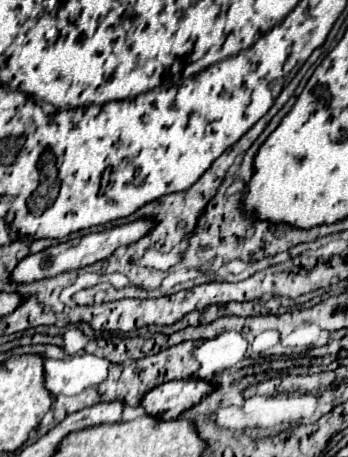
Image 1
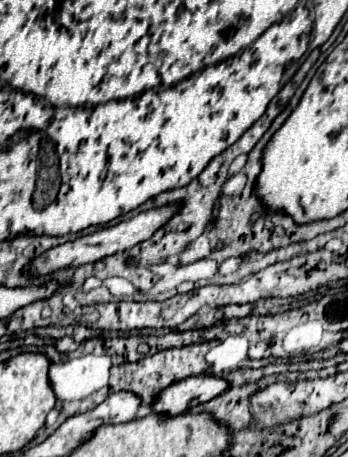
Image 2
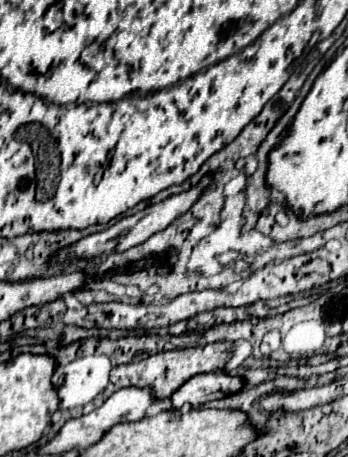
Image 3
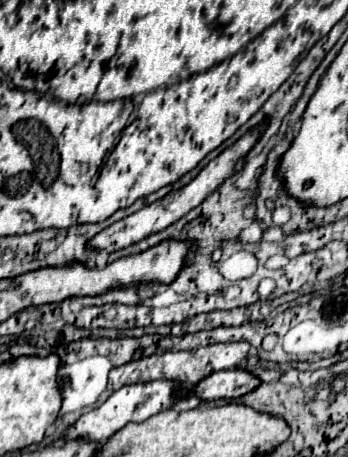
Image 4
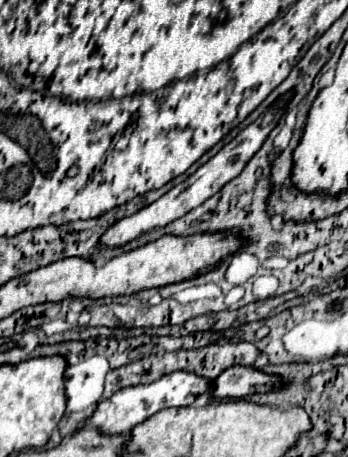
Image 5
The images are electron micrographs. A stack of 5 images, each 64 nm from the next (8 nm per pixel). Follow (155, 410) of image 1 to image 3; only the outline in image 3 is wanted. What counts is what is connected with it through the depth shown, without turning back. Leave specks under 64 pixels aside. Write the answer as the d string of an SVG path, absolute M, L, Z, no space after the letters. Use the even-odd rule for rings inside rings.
M208 372L204 376L194 376L188 380L184 386L180 386L172 394L172 404L174 408L182 408L184 402L190 406L200 406L210 400L218 400L230 394L236 394L244 388L244 378L242 376L230 376L226 372Z

